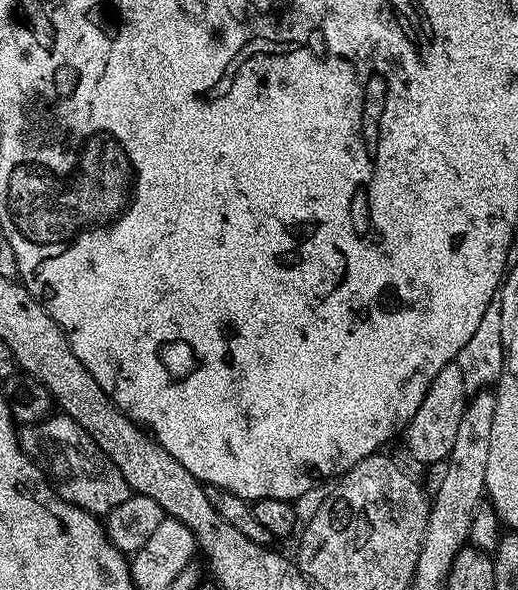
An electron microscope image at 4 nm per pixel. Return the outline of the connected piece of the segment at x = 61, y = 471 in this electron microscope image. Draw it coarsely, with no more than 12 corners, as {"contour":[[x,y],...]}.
{"contour":[[61,413],[19,432],[58,494],[99,517],[132,494],[124,473]]}

